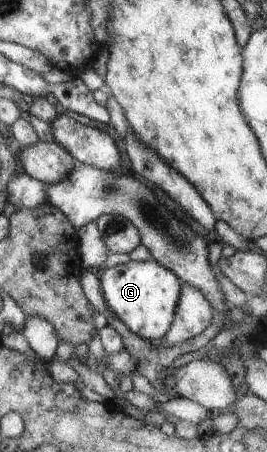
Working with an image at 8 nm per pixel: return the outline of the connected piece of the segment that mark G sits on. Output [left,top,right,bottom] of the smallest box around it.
[97,261,180,345]

